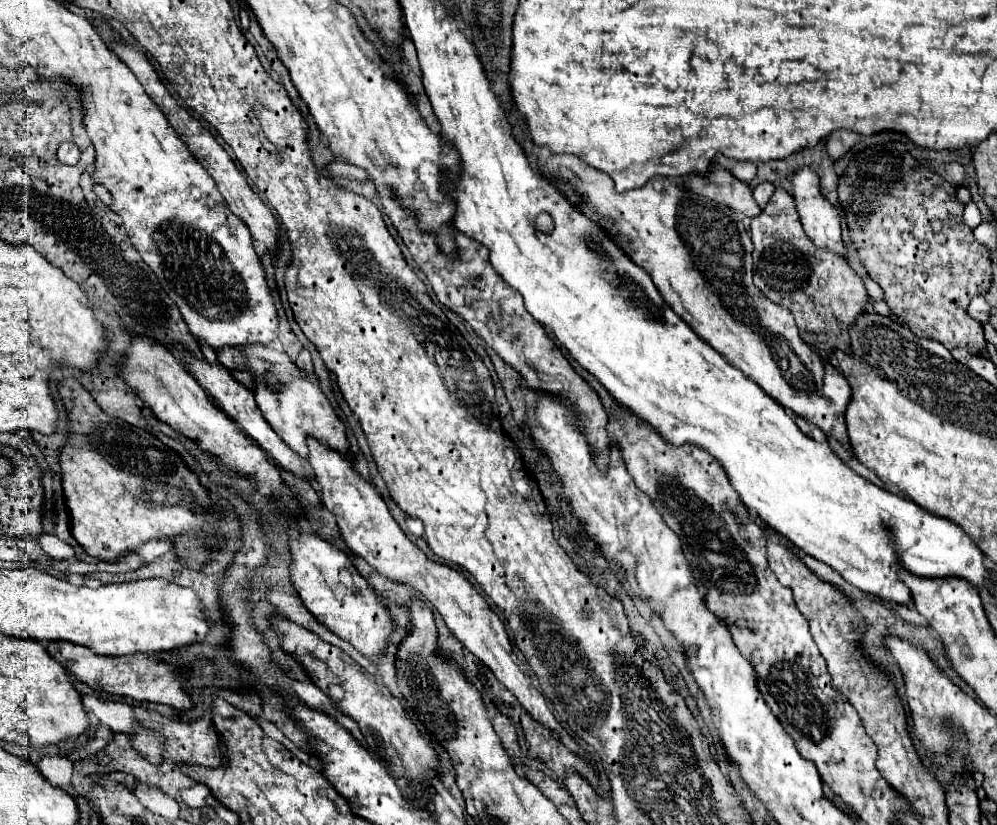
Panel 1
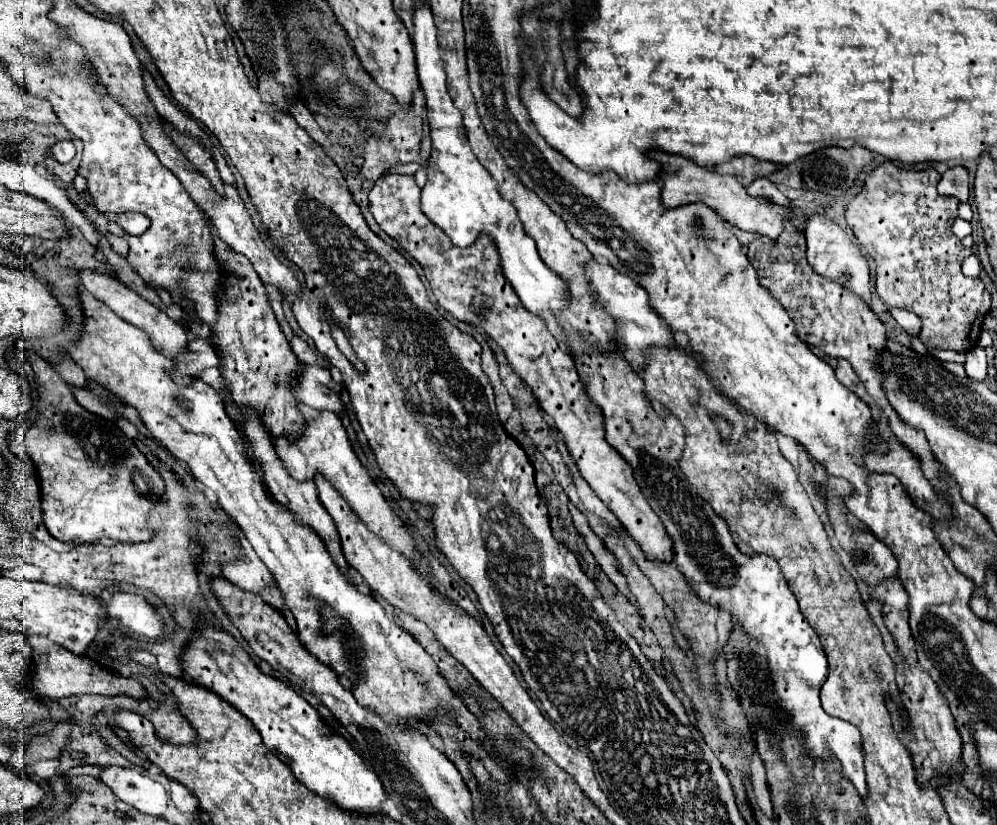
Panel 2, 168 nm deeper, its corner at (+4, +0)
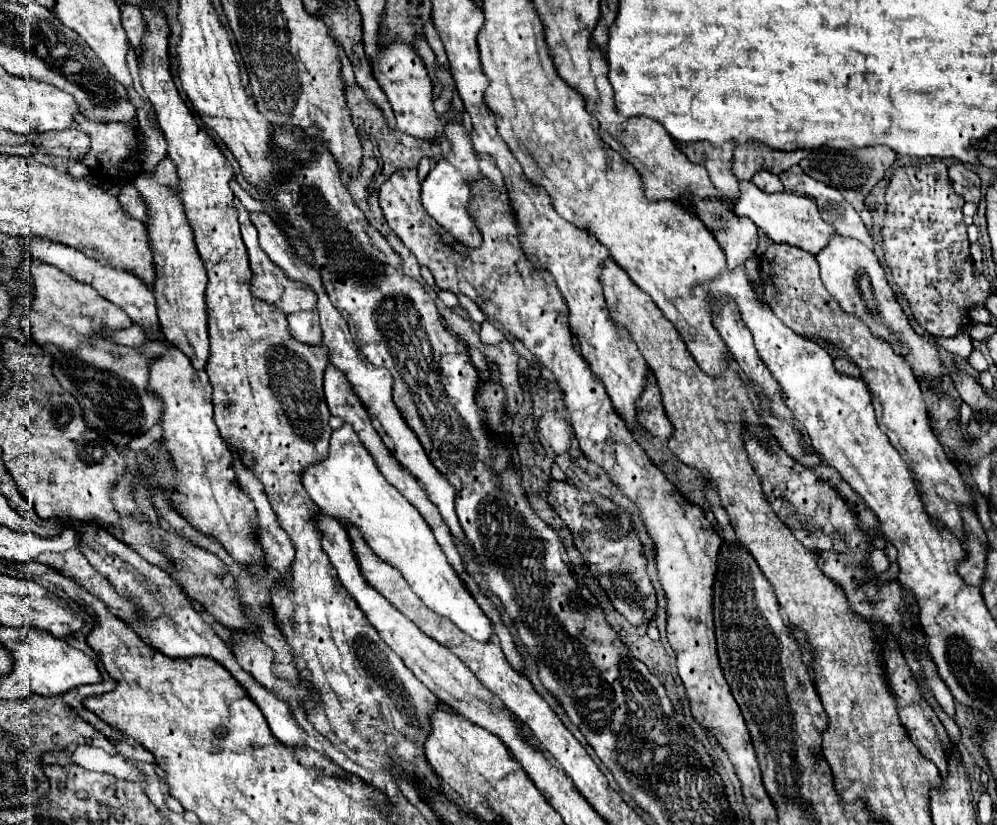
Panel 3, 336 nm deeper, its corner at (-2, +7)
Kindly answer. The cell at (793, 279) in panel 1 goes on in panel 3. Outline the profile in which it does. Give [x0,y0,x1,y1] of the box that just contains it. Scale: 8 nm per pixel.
[759,244,975,540]

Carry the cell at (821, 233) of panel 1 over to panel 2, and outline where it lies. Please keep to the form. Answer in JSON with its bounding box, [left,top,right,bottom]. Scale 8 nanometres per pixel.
[805,211,871,305]

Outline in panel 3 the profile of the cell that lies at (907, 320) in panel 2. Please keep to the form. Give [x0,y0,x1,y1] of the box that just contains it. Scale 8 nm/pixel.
[935,328,973,359]

